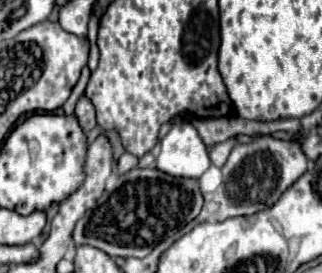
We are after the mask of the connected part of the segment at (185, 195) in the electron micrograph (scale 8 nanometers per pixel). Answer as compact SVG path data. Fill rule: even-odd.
M132 169L124 175L112 173L94 209L76 223L72 241L76 247L90 245L110 257L146 257L162 239L176 235L202 209L202 193L196 179L170 177L158 169Z

